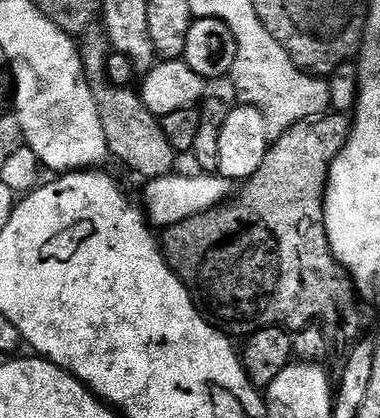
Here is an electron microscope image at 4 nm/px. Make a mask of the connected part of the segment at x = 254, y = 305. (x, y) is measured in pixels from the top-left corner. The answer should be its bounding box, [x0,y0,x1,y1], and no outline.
[160,113,363,349]

